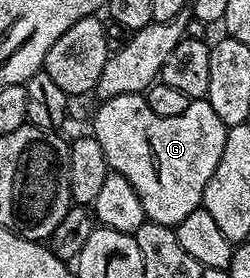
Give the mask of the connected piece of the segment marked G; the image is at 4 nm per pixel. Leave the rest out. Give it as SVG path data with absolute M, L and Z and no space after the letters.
M118 93L98 103L93 136L101 143L101 151L105 151L108 170L125 175L125 179L133 183L133 191L137 191L141 199L147 220L174 227L185 219L185 215L193 215L193 211L203 204L203 192L221 159L221 150L225 148L229 126L217 119L217 111L209 107L206 99L192 99L181 115L153 115L142 93Z

